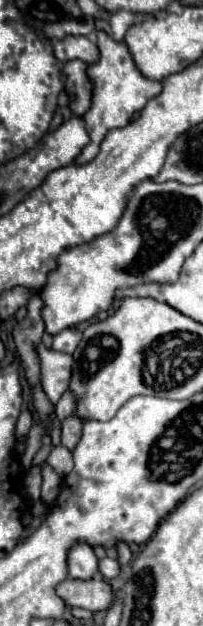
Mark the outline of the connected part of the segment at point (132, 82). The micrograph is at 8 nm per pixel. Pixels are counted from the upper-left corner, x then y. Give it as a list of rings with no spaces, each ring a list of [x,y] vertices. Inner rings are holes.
[[[98,31],[98,49],[100,49],[100,61],[88,67],[88,79],[92,83],[92,105],[82,115],[92,143],[88,147],[84,147],[84,151],[74,159],[76,165],[82,165],[88,159],[94,159],[106,133],[116,127],[126,127],[130,123],[130,119],[134,117],[134,113],[138,113],[152,97],[156,97],[162,91],[160,81],[146,79],[136,69],[132,57],[128,53],[128,47],[124,43],[116,43],[104,31]]]

